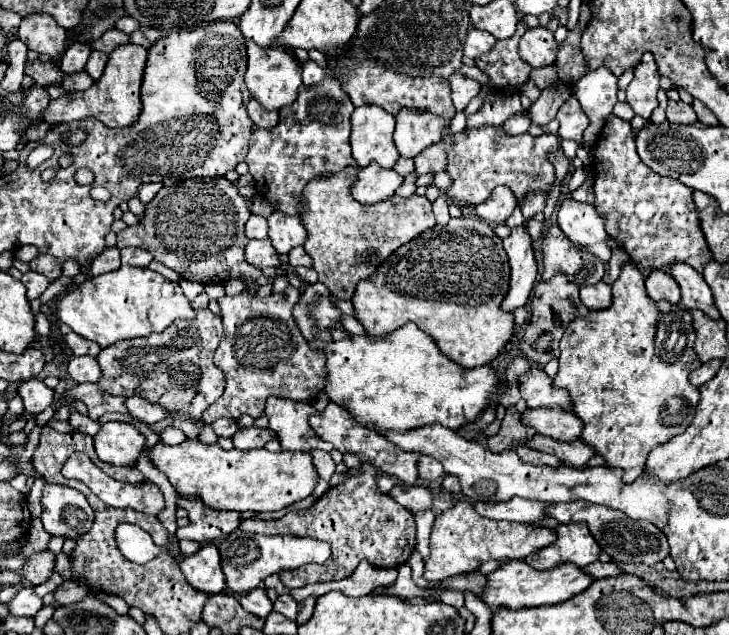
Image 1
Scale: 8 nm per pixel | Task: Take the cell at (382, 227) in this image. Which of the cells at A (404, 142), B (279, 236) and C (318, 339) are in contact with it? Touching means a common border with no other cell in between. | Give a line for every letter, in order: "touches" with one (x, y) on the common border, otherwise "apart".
A: apart
B: touches (305, 229)
C: touches (325, 287)

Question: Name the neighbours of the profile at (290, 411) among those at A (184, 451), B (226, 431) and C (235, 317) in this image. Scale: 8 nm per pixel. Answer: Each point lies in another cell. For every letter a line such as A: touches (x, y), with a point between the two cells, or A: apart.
A: touches (296, 450)
B: apart
C: touches (286, 398)

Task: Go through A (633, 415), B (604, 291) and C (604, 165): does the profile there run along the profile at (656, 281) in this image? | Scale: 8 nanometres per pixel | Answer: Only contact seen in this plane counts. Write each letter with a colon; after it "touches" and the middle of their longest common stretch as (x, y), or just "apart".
A: touches (656, 299)
B: apart
C: touches (660, 268)

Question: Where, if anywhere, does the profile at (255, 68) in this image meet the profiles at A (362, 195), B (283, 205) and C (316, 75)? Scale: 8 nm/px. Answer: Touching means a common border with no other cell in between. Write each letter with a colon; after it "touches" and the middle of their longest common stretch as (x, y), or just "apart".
A: apart
B: touches (295, 100)
C: touches (301, 74)

